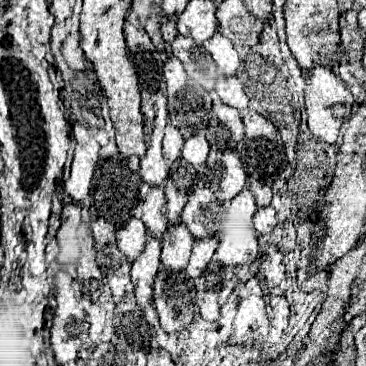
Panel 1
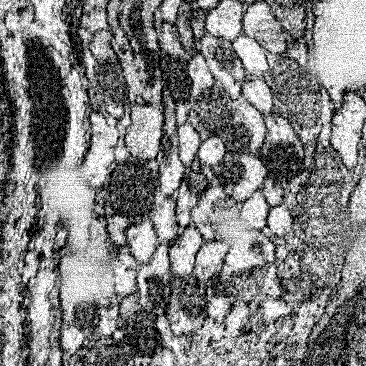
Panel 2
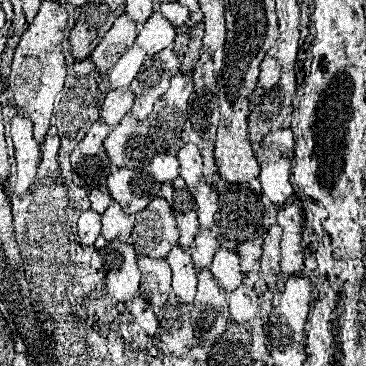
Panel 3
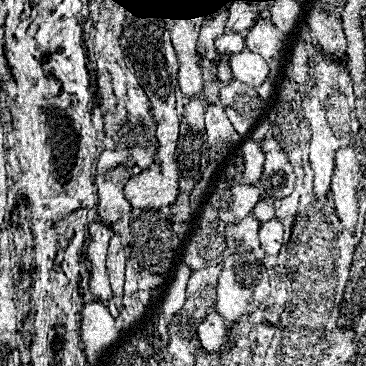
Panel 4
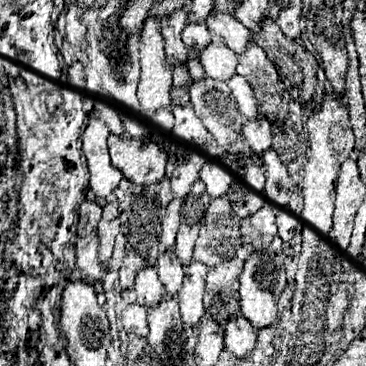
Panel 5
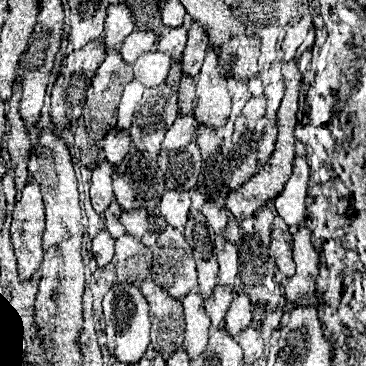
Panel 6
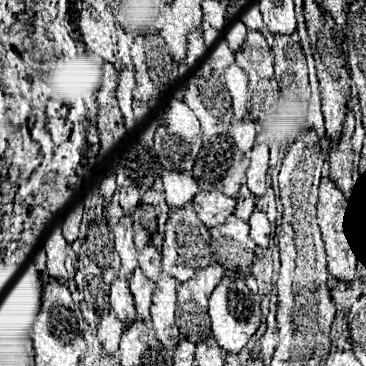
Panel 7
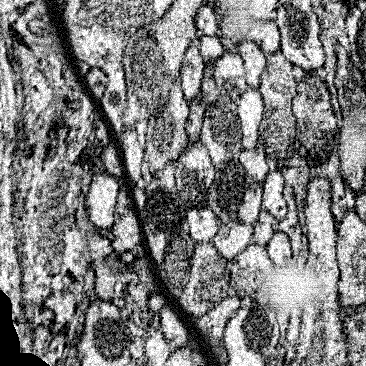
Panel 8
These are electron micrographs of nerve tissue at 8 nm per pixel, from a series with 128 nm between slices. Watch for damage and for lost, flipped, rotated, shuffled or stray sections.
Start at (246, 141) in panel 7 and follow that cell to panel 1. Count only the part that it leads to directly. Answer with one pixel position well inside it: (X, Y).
(231, 90)

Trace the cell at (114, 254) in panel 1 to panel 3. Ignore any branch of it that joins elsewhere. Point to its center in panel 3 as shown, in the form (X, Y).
(242, 301)

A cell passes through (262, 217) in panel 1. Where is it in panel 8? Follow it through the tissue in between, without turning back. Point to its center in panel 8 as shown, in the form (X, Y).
(279, 248)

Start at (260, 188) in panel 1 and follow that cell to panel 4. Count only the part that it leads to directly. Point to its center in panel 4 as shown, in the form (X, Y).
(264, 210)

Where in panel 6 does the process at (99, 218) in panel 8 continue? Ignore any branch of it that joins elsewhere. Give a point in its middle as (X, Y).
(290, 204)

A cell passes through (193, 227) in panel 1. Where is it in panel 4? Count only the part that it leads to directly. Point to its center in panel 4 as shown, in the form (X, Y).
(205, 246)

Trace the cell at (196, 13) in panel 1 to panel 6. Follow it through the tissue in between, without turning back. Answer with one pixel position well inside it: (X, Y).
(151, 69)

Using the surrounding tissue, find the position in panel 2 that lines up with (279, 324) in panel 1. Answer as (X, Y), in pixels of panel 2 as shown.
(281, 321)

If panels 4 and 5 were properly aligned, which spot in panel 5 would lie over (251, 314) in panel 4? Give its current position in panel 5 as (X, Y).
(268, 299)

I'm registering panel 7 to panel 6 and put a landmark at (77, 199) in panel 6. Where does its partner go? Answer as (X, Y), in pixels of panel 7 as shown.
(283, 176)

